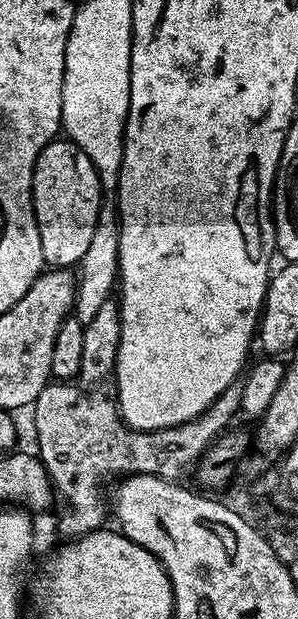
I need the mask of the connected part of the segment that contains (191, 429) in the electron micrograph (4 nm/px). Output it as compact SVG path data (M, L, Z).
M111 299L100 306L96 311L92 323L86 325L84 331L84 356L80 358L80 371L76 380L58 379L49 383L40 391L40 395L34 401L34 437L38 440L37 456L42 458L44 467L48 471L51 484L54 486L57 496L62 497L66 504L66 510L58 521L58 529L63 533L63 538L73 539L84 537L88 533L95 533L107 524L108 497L102 494L102 484L109 477L121 479L132 473L156 473L165 477L168 481L181 482L195 472L196 466L202 460L202 454L209 451L214 440L229 428L230 421L239 416L242 408L241 388L231 387L224 390L218 398L199 415L183 425L157 429L156 431L140 431L131 429L122 419L122 413L118 410L118 380L114 374L114 368L118 362L118 344L120 343L120 319L118 314L118 302Z

